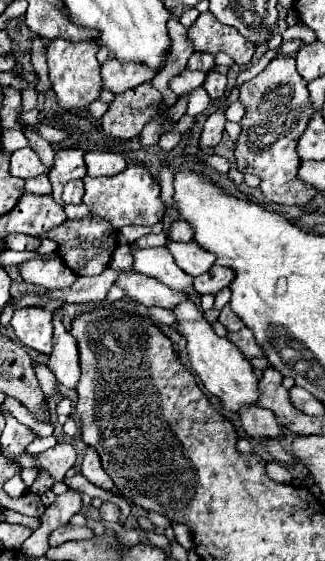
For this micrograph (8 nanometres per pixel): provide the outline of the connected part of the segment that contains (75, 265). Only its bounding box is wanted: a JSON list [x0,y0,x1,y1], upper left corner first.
[44,214,116,276]

